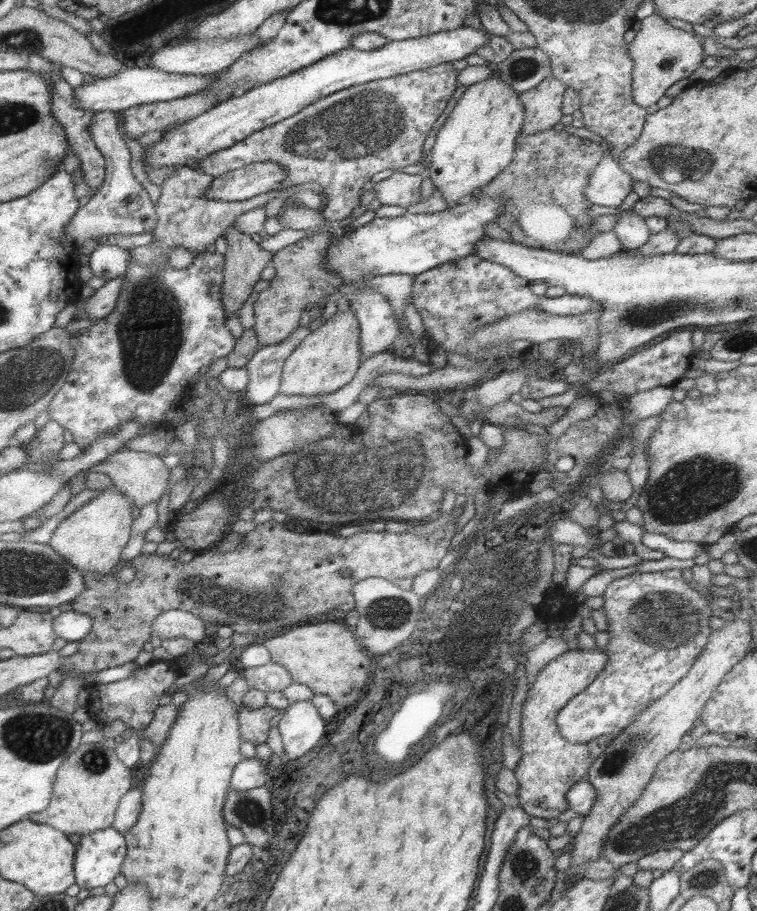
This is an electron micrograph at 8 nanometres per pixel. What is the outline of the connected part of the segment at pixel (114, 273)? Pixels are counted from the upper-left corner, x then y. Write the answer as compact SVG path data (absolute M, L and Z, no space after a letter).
M104 242L91 252L88 266L94 277L111 281L125 274L130 257L129 251Z

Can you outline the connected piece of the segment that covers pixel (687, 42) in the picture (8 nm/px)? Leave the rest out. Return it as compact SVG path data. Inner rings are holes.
M654 12L640 21L640 29L633 40L627 43L627 54L634 62L630 72L632 101L641 108L647 108L655 104L671 84L687 78L701 65L705 55L701 51L701 36L671 27Z

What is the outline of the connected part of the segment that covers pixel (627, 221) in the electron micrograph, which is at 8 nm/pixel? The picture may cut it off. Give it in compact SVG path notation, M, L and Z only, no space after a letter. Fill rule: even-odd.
M629 210L617 212L617 222L615 222L612 232L625 250L639 248L648 241L652 234L641 216L635 212L629 212Z

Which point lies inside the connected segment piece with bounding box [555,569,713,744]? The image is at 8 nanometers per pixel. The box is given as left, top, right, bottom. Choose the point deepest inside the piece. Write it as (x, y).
(657, 626)

